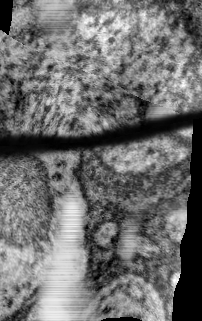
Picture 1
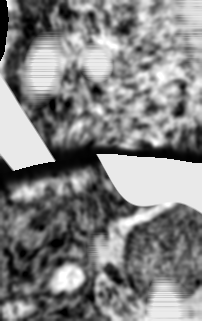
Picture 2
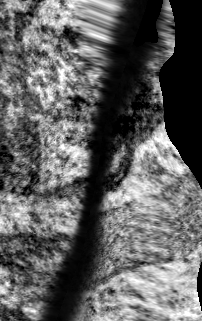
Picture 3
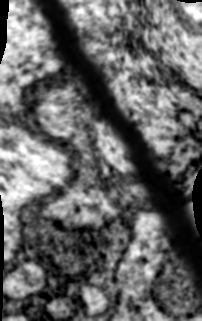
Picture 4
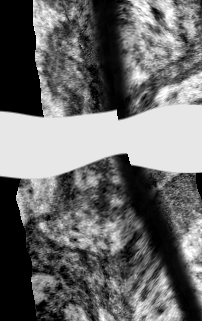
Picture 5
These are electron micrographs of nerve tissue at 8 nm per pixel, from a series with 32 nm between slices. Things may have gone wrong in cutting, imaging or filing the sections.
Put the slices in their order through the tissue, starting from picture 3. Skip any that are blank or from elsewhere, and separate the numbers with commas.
3, 2, 5, 1, 4

